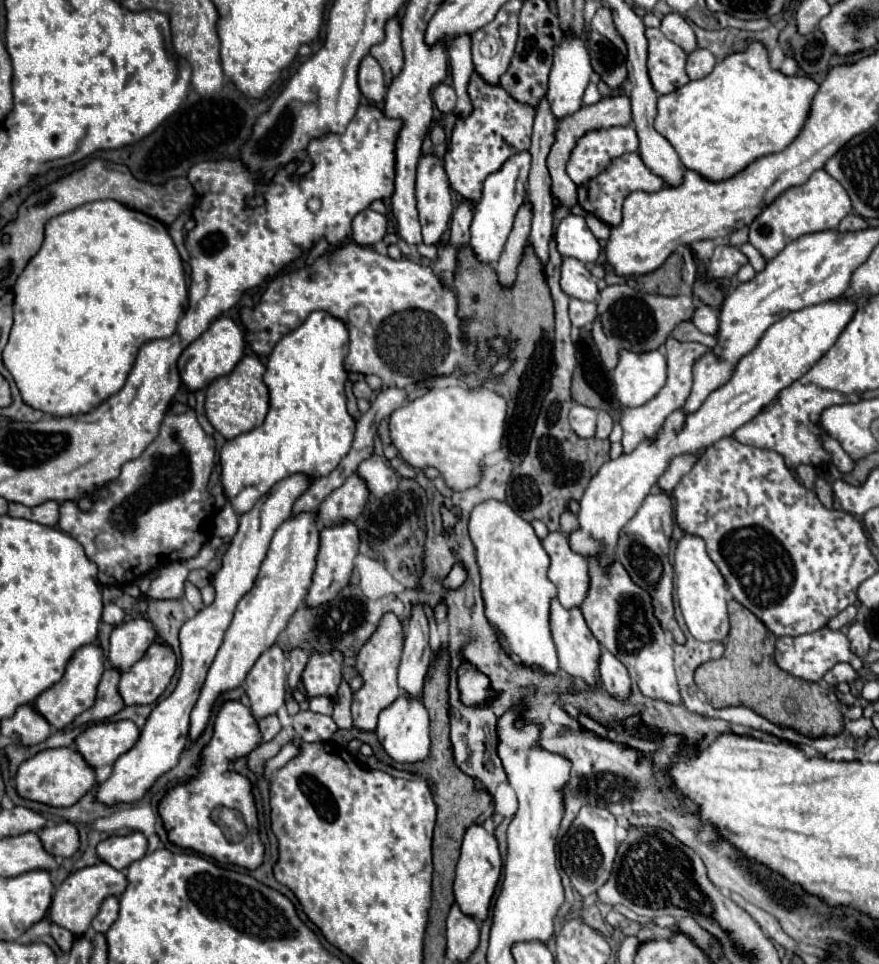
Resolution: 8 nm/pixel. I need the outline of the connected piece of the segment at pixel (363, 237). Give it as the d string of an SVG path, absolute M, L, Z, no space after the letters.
M371 208L361 210L351 224L351 236L361 246L373 246L383 240L387 232L387 220L383 214L373 212Z

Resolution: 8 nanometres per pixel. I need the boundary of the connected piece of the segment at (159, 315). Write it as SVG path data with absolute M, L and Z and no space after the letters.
M101 200L101 202L89 202L83 204L75 210L69 210L57 218L51 218L45 226L45 242L41 246L41 250L29 260L29 264L25 266L25 270L21 272L21 276L17 278L15 286L15 302L13 302L13 328L9 334L9 342L3 350L3 364L5 368L11 372L21 398L25 400L25 404L29 404L31 408L37 408L45 414L51 416L75 416L75 414L87 414L93 408L97 408L97 404L101 404L103 400L107 400L109 396L117 394L125 380L129 370L133 368L135 356L139 352L139 348L149 342L149 340L157 340L157 338L169 338L179 322L179 316L183 312L183 304L187 300L187 284L185 284L185 274L183 274L183 262L181 256L165 228L165 224L161 224L155 218L149 218L137 210L131 210L115 200Z

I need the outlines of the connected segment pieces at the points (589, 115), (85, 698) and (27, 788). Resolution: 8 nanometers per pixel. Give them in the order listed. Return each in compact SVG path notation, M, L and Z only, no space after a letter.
M619 94L619 96L611 96L611 98L601 98L597 104L591 104L591 106L581 106L575 114L569 114L561 120L557 120L557 130L555 130L555 142L553 142L553 148L549 152L549 160L547 160L547 168L549 168L549 174L551 174L551 196L557 198L559 206L567 206L567 208L573 208L577 204L577 186L573 184L563 184L563 178L567 178L565 174L565 164L569 160L569 154L571 150L575 148L577 140L589 132L589 130L597 130L597 128L611 128L611 126L619 126L619 124L631 124L631 102L629 102L629 96L625 94Z
M87 644L81 646L73 658L69 660L63 678L49 690L45 690L37 700L35 700L35 708L49 720L49 724L57 730L63 730L69 722L75 720L75 716L79 716L81 712L89 710L95 702L95 694L97 694L97 686L101 680L101 674L105 670L105 656L103 656L103 648L99 644Z
M53 748L35 754L19 766L15 786L21 798L43 802L47 806L73 806L95 786L95 770L75 748Z

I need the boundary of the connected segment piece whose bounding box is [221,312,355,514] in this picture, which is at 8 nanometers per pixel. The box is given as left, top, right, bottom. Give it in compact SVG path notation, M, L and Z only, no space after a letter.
M313 312L297 330L289 332L277 342L277 346L269 356L267 372L263 376L263 382L269 388L269 412L265 422L251 432L227 440L221 448L223 494L229 498L237 514L249 512L253 504L265 492L271 490L273 484L291 474L305 474L309 480L327 476L337 468L341 458L349 452L355 434L355 422L347 412L347 398L345 398L347 372L343 368L343 360L347 356L347 350L349 350L349 334L345 324L327 312Z

